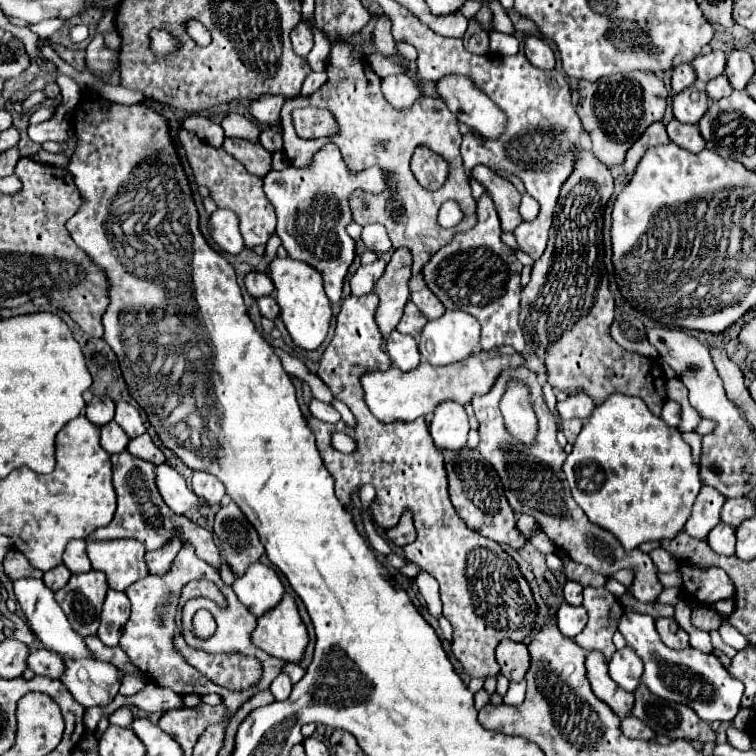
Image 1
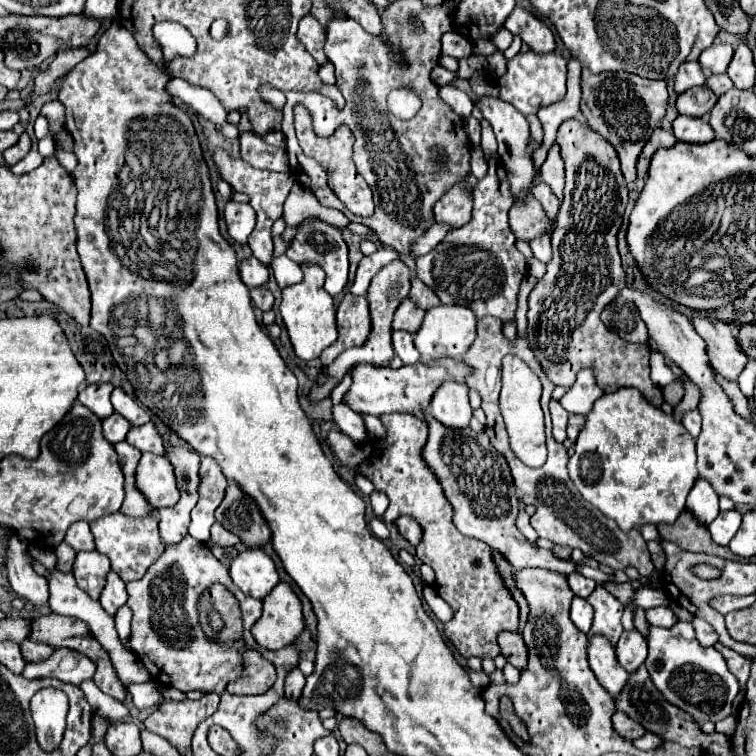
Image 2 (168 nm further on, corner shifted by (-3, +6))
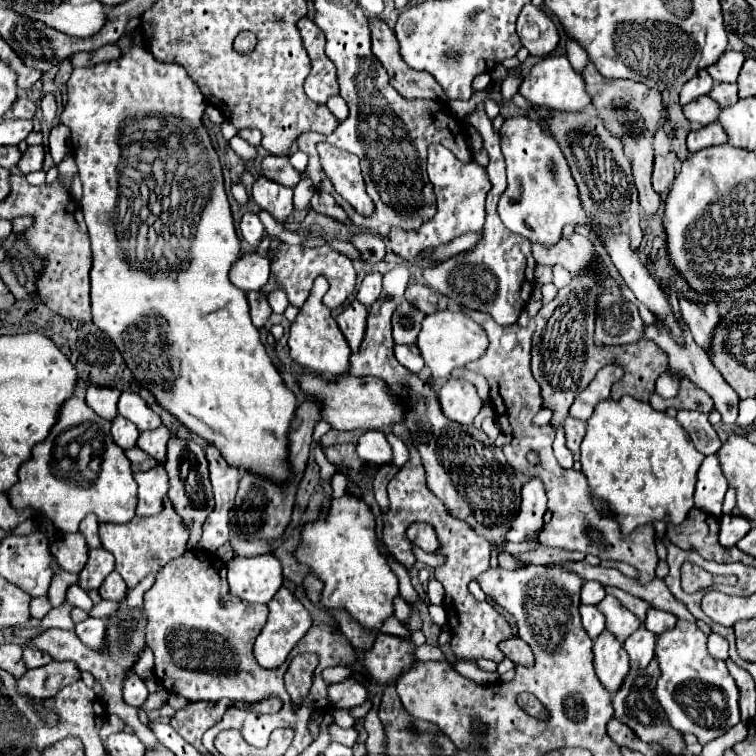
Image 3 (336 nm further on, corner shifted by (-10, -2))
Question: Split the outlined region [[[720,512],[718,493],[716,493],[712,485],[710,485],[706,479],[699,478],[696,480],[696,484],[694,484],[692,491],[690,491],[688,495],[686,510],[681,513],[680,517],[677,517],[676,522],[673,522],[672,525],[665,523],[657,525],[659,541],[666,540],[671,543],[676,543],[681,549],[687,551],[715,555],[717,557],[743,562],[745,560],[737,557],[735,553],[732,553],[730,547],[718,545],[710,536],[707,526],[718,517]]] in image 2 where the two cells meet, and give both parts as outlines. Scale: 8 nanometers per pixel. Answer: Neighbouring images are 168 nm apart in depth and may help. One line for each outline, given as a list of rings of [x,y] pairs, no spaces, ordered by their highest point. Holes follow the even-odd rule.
[[[704,478],[696,480],[686,501],[686,510],[691,512],[696,522],[709,526],[720,511],[719,495]]]
[[[684,510],[672,525],[662,523],[657,525],[659,541],[666,540],[676,543],[681,549],[687,551],[715,555],[729,560],[743,562],[728,546],[720,546],[712,540],[707,526],[696,522],[688,510]]]

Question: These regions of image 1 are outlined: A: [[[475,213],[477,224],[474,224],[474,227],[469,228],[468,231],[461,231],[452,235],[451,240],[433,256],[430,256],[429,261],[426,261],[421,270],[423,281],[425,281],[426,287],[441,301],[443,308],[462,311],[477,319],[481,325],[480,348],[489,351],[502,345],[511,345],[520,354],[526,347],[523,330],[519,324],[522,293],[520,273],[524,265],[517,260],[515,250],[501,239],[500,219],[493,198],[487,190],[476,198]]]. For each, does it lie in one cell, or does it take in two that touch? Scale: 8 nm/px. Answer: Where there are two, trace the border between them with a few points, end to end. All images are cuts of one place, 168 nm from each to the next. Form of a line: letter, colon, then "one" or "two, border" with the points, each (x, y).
A: one

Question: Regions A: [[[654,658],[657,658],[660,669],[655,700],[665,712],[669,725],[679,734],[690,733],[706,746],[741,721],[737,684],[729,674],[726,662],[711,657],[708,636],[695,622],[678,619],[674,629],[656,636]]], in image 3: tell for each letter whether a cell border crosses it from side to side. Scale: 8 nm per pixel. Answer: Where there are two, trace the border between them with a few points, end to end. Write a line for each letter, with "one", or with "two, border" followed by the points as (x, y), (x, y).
A: one

